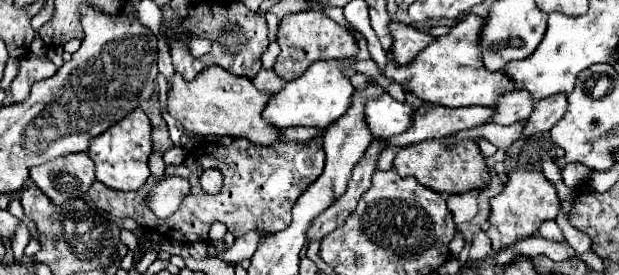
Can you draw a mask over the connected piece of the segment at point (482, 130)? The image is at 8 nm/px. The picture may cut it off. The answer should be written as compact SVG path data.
M520 123L514 125L480 125L476 129L466 129L464 133L456 133L452 137L448 137L446 141L462 141L462 139L478 139L478 137L486 137L490 143L494 143L498 149L508 149L516 137L522 135L522 127Z

